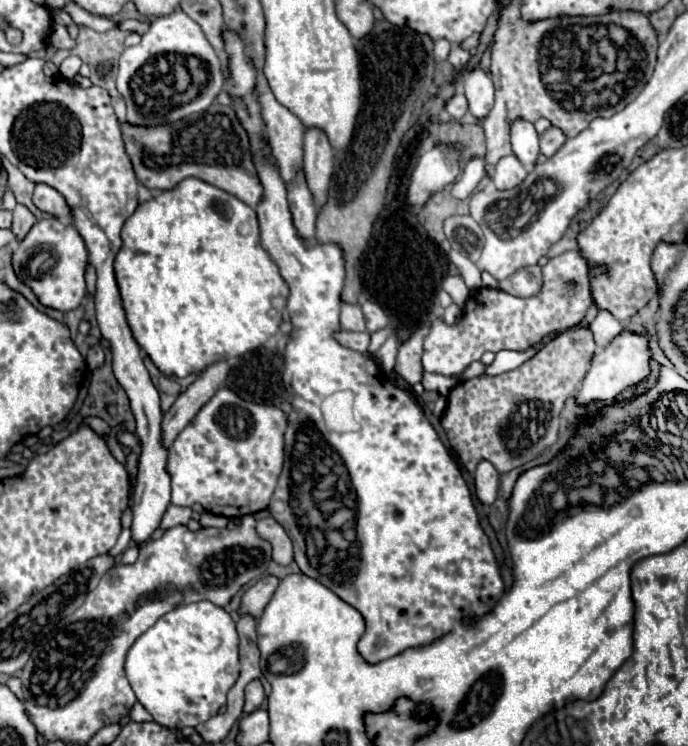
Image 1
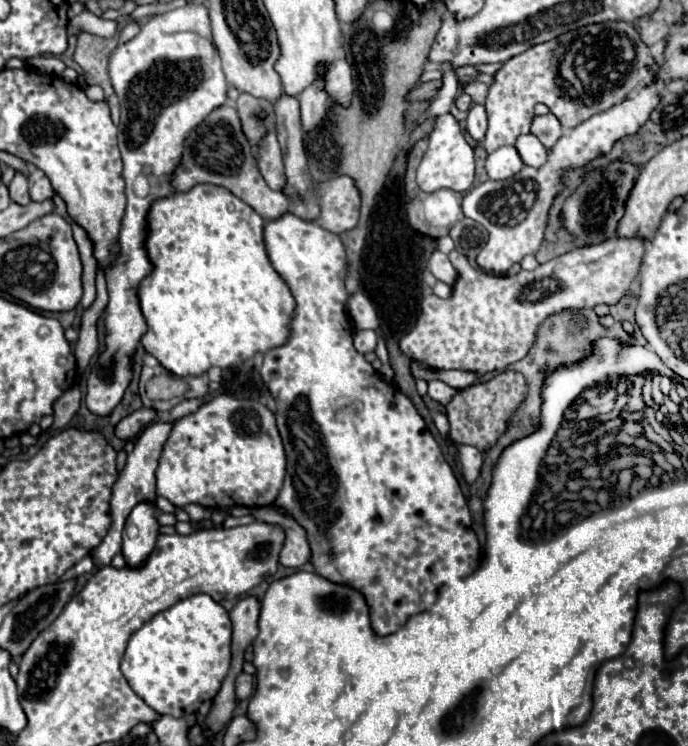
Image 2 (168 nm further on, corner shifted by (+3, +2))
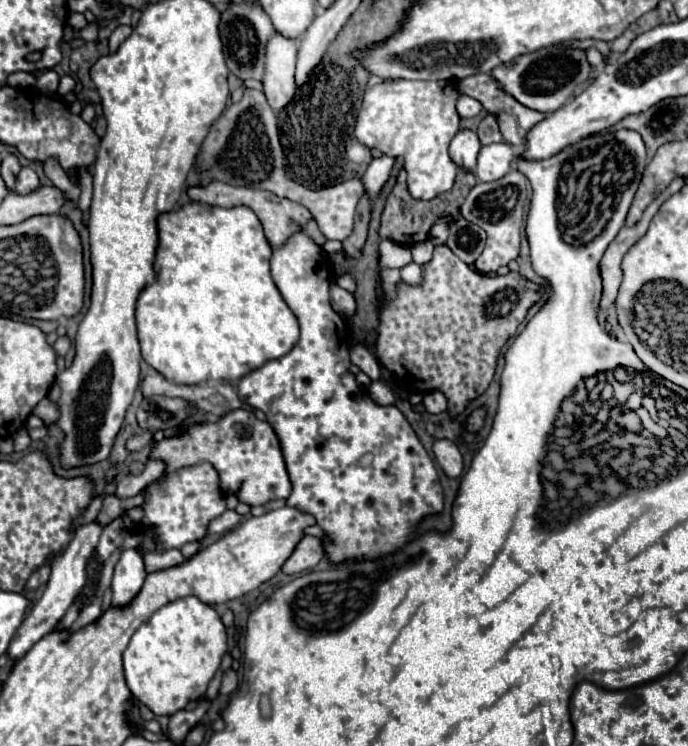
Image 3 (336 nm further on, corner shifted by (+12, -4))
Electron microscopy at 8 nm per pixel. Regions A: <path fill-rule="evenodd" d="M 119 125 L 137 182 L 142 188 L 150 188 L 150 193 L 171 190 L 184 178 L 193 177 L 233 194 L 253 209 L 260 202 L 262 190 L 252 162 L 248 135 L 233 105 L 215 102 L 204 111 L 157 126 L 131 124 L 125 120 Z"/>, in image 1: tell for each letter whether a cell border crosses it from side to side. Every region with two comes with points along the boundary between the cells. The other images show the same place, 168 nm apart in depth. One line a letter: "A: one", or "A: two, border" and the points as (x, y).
A: one

